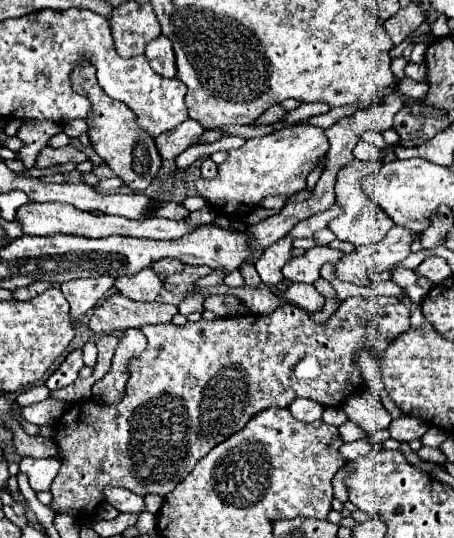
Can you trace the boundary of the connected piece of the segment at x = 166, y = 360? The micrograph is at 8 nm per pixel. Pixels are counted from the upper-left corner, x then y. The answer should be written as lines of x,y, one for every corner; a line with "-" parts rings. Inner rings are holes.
348,298
340,304
340,308
324,322
324,324
318,324
312,320
312,316
298,308
298,306
292,306
292,304
282,304
278,306
272,314
266,314
266,316
258,316
258,314
244,314
244,316
234,316
234,318
218,318
218,320
200,320
200,322
186,322
184,326
176,326
172,322
168,324
156,324
156,326
142,326
142,332
146,334
148,338
148,348
130,362
130,378
127,380
125,386
124,398
116,404
98,404
94,400
82,400
82,402
74,402
62,416
60,420
60,426
54,430
54,444
58,448
58,462
60,462
60,472
58,476
54,478
50,490
52,490
52,510
56,514
66,514
68,510
74,510
84,522
92,522
94,514
96,514
96,508
98,504
102,504
102,488
106,486
118,486
118,488
126,488
126,490
132,490
134,494
140,494
140,496
146,496
146,494
160,494
160,496
166,496
168,492
172,492
196,466
196,462
200,458
204,458
216,444
224,442
226,438
230,438
232,434
236,434
238,430
242,430
248,420
252,416
256,416
258,412
266,410
266,408
272,408
272,406
278,406
278,408
288,408
292,404
292,400
296,400
298,396
300,398
310,398
322,406
340,406
346,396
354,394
354,392
360,392
362,386
366,384
364,376
362,376
362,370
358,366
358,354
360,350
386,350
386,346
390,346
390,342
394,338
398,338
398,334
404,334
408,328
410,328
410,310
408,306
404,304
394,304
394,306
384,306
376,310
376,304
370,302
370,300
364,300
364,298
-
368,316
374,316
376,324
378,324
378,336
374,338
374,342
366,342
366,326
370,322

